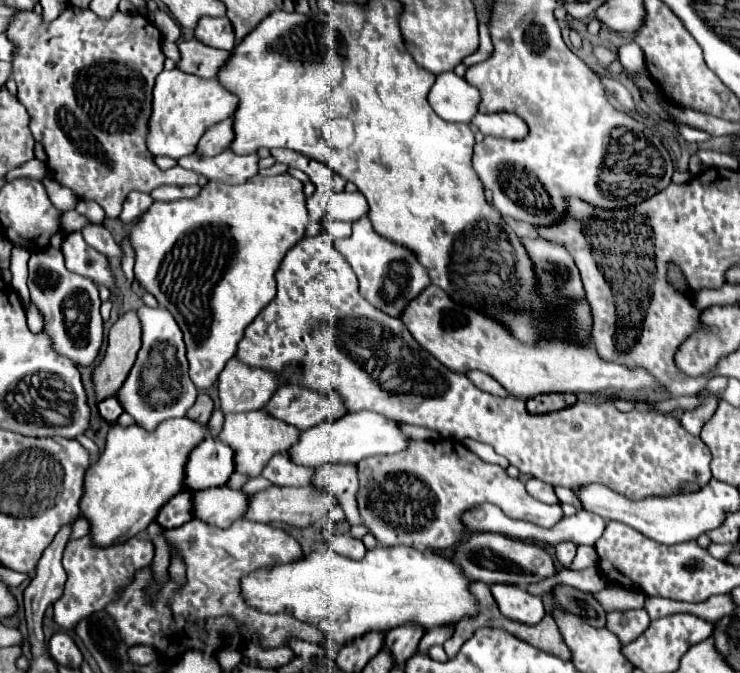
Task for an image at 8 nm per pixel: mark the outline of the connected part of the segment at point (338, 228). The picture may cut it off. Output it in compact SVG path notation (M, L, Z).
M331 221L325 225L325 231L329 235L333 235L333 239L341 239L351 235L351 223L343 223L343 221Z

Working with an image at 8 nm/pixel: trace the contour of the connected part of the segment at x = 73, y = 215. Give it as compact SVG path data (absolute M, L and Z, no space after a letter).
M67 211L67 213L63 213L63 217L61 217L61 227L63 227L65 231L81 231L85 225L91 225L91 221L89 221L87 217L79 215L77 211Z

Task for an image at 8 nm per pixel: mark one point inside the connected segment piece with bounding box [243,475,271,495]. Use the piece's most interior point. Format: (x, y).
(256, 484)

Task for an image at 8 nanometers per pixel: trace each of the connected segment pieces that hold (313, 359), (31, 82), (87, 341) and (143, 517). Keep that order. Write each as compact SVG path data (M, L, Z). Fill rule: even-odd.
M321 231L321 233L317 233L317 235L313 235L313 237L303 237L295 247L291 247L289 251L287 251L287 255L285 255L285 259L283 259L283 263L281 263L281 269L277 271L277 295L275 295L275 299L253 319L253 323L249 323L247 325L247 329L245 329L245 337L241 339L241 343L239 343L239 351L237 351L237 357L243 361L243 363L247 363L247 365L251 365L251 367L261 367L261 369L267 369L267 371L276 372L277 375L283 377L285 379L286 385L303 385L304 387L309 387L310 389L319 389L314 391L319 391L319 393L328 394L331 391L337 391L337 393L341 393L341 397L345 399L345 405L347 405L347 409L353 413L353 411L361 411L361 409L369 409L369 411L377 411L377 413L383 413L383 415L389 415L391 419L397 419L397 421L403 421L403 423L409 423L409 425L421 425L421 427L429 427L429 429L433 429L433 431L437 431L437 433L441 433L443 437L449 437L449 439L457 439L457 441L461 441L461 439L475 439L475 441L481 441L481 443L487 443L487 445L491 445L499 455L503 455L511 465L515 465L517 469L519 469L519 473L525 473L525 475L533 475L533 477L537 477L537 479L541 479L541 481L545 481L545 483L553 483L553 485L563 485L563 487L569 487L569 489L575 489L575 487L579 487L579 485L583 485L583 483L601 483L601 485L607 485L609 489L613 489L613 491L617 491L619 495L623 495L623 497L627 497L627 499L633 499L633 501L637 501L637 499L645 499L645 497L651 497L651 495L655 495L655 497L671 497L671 495L677 495L679 493L679 489L681 489L681 485L683 483L697 483L699 487L705 487L707 483L709 483L709 479L711 479L711 469L709 469L709 461L711 461L711 455L709 455L709 449L705 447L705 443L701 443L701 439L699 437L693 437L689 431L685 431L683 427L681 427L681 423L679 423L679 419L675 419L673 415L663 415L663 413L641 413L641 411L637 411L637 409L633 409L633 411L629 411L629 413L621 413L621 411L617 411L615 409L615 405L611 403L611 401L605 401L605 403L581 403L581 401L577 401L573 407L565 407L565 409L561 409L561 411L553 411L553 413L541 413L541 415L535 415L535 413L529 413L527 411L527 407L525 407L525 401L523 399L519 399L519 397L513 397L513 395L509 395L509 397L493 397L493 395L489 395L489 393L485 393L485 391L481 391L481 389L477 389L477 387L473 387L473 383L469 383L469 379L463 375L463 373L455 373L455 371L449 371L441 361L437 361L429 351L425 351L425 349L421 349L419 347L419 343L411 337L411 333L405 329L405 325L397 319L397 317L391 317L391 315L385 315L383 311L377 311L361 293L359 293L359 283L357 283L357 277L355 277L355 273L353 273L353 269L351 269L351 265L349 263L345 263L345 257L335 249L335 245L333 245L333 241L331 241L331 237L325 233L325 231ZM293 363L301 363L301 369L297 367L293 367Z
M69 5L55 21L51 23L41 23L41 15L33 13L33 11L19 11L9 29L7 29L7 35L9 39L13 39L13 43L17 45L15 49L15 59L13 59L13 79L19 87L19 93L17 93L17 99L25 105L25 109L29 111L29 117L31 117L31 131L33 131L33 137L35 141L41 141L43 147L45 147L45 153L47 153L47 167L49 167L49 175L63 187L69 187L79 199L91 199L91 201L97 201L109 219L117 219L119 213L121 213L121 205L127 197L129 191L143 191L143 193L151 193L155 187L161 187L161 185L199 185L203 187L207 183L207 179L203 175L197 175L195 171L187 171L187 169L181 169L179 165L177 167L171 167L171 169L159 169L155 165L155 157L149 153L147 149L147 133L149 133L149 119L151 119L151 111L153 111L153 85L155 85L155 75L163 71L163 61L165 61L165 55L161 51L161 33L157 31L157 27L153 27L153 23L139 15L139 13L121 13L117 11L109 21L105 19L97 19L97 15L93 15L93 11L89 9L79 9L79 7L73 7Z
M47 247L31 253L29 291L33 305L43 317L43 331L51 339L53 351L71 359L79 367L91 367L103 345L103 319L99 313L101 299L97 285L83 275L67 271L61 251Z
M189 417L169 419L161 423L155 431L145 431L141 425L131 425L131 427L115 425L107 435L105 451L99 455L97 463L91 465L85 475L85 493L81 499L81 513L91 521L93 541L101 547L109 547L109 545L125 541L127 537L135 537L143 533L149 527L149 523L157 517L159 509L183 489L185 465L187 465L189 453L207 435L209 435L209 427Z

